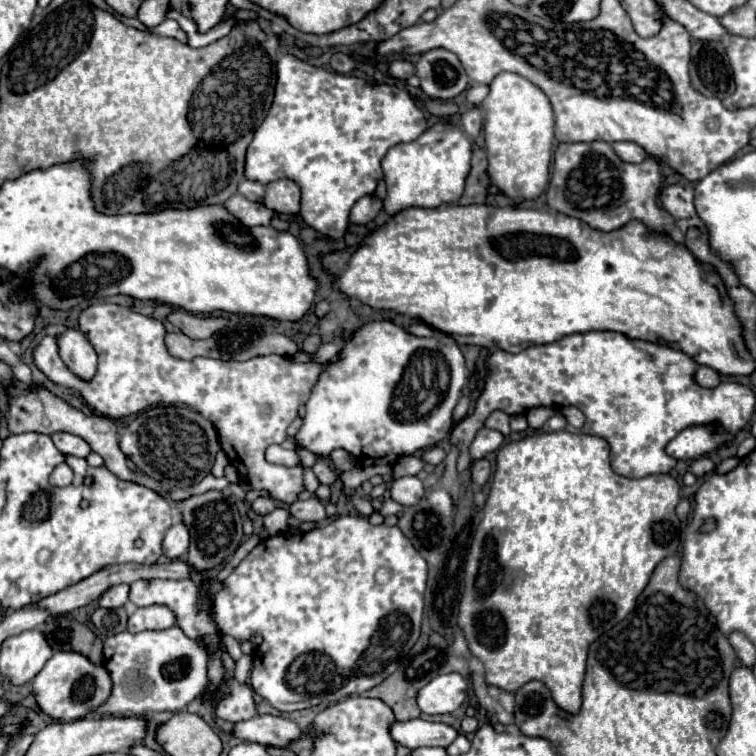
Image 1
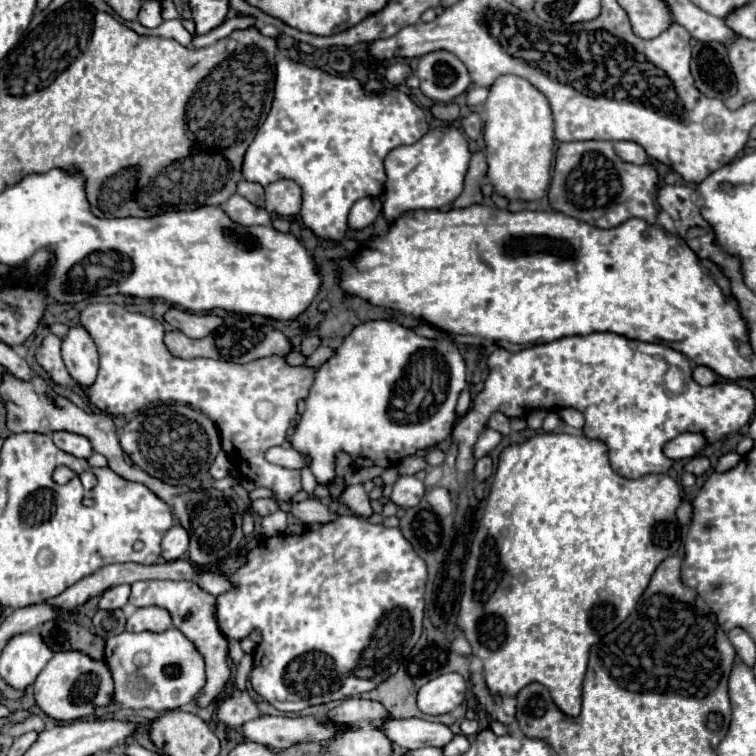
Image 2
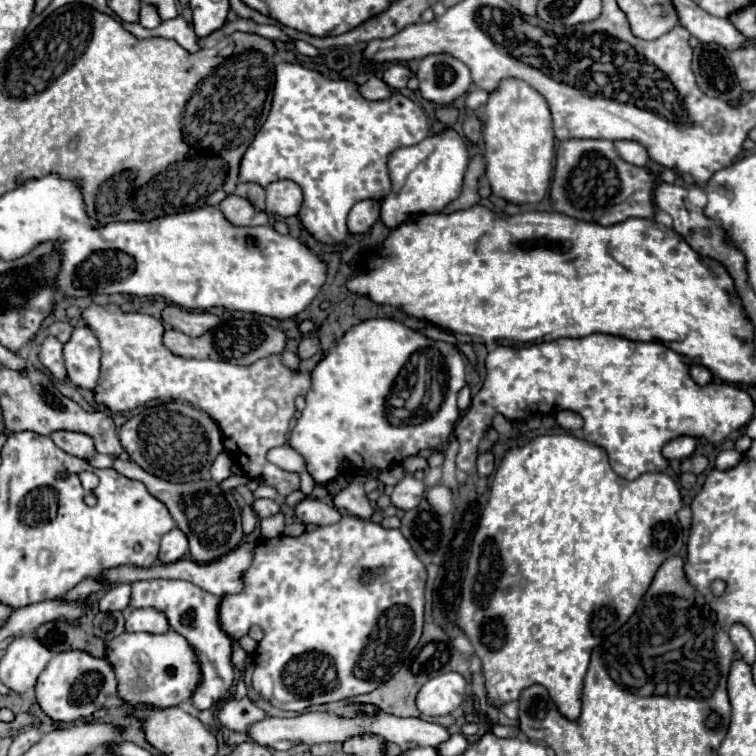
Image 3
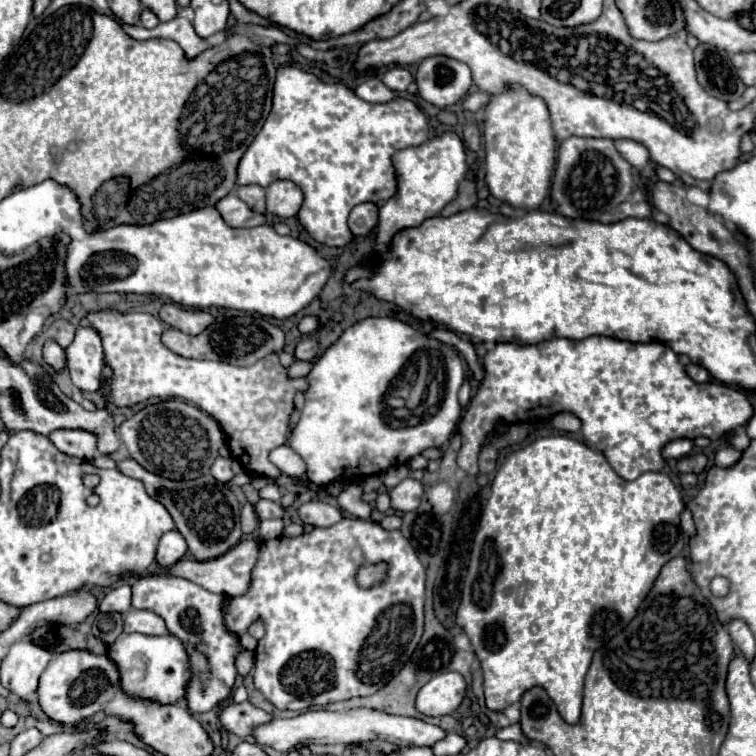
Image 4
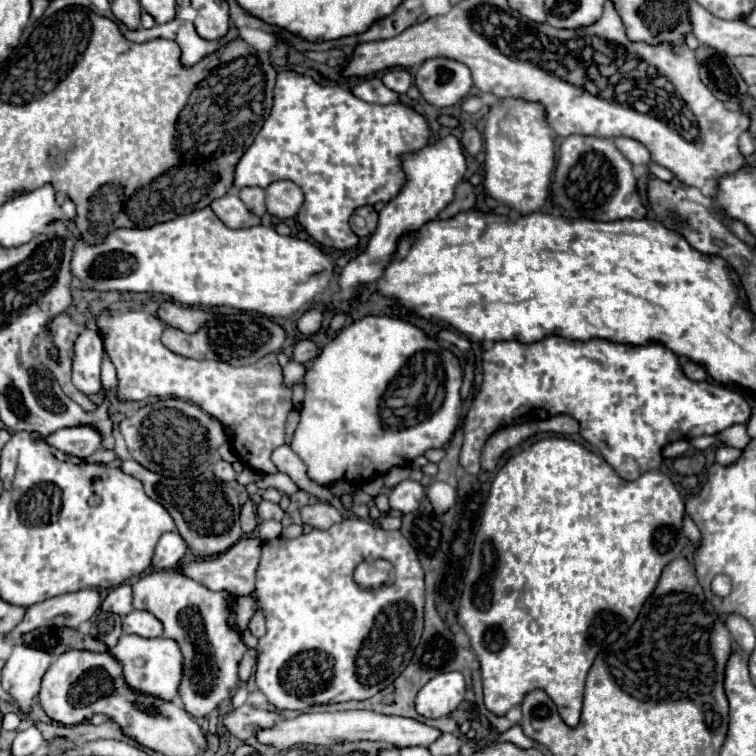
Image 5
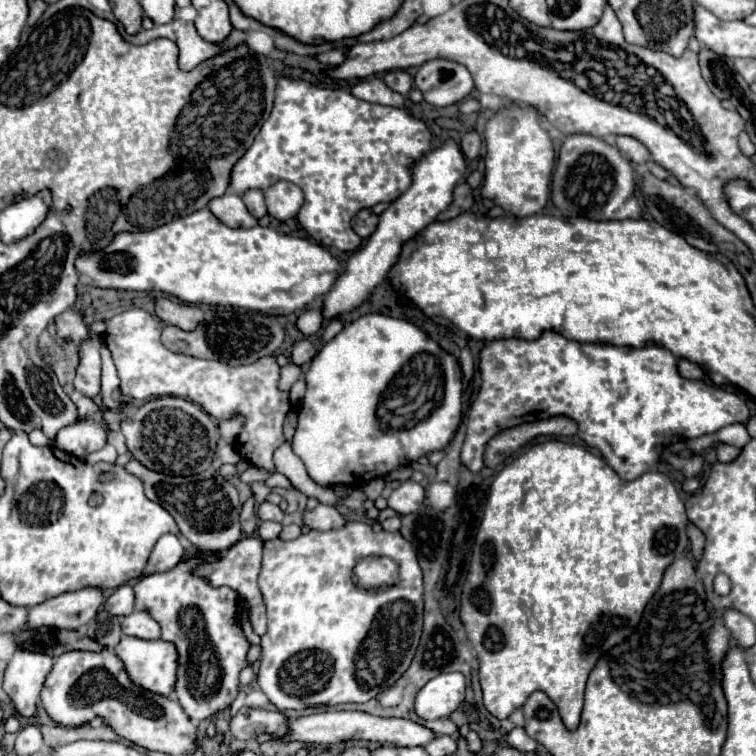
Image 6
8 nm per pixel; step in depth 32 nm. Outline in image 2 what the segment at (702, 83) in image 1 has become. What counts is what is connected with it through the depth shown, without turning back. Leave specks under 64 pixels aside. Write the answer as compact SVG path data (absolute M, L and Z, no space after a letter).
M698 42L692 48L692 78L704 96L726 100L736 94L736 80L728 66L728 52L724 44Z

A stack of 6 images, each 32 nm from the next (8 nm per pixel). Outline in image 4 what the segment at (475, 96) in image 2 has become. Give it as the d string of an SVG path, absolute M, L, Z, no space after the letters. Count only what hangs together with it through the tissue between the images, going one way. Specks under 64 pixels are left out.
M476 90L476 92L472 92L472 94L466 96L466 100L464 100L464 110L478 112L486 102L488 102L488 94L482 92L482 90Z

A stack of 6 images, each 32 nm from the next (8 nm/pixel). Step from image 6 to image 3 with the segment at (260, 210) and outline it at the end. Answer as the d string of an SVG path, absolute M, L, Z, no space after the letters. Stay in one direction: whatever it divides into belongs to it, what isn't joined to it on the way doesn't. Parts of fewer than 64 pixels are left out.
M240 182L236 188L236 194L246 198L254 208L264 210L264 188L260 184L248 184L248 182Z

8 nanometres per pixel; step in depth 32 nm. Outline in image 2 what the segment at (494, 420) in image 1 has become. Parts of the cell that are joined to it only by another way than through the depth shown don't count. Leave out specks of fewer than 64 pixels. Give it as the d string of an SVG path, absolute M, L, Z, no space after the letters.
M494 412L488 420L488 428L494 428L498 430L502 436L508 436L510 434L510 418L504 416L502 412Z

